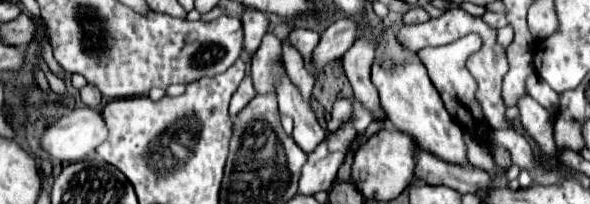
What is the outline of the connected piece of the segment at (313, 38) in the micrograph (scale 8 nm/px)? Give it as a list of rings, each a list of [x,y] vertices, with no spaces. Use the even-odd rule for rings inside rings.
[[[299,27],[289,33],[289,39],[291,39],[293,47],[297,47],[301,51],[301,55],[305,57],[305,67],[309,69],[309,57],[311,57],[311,51],[315,49],[315,45],[319,43],[319,33]]]

